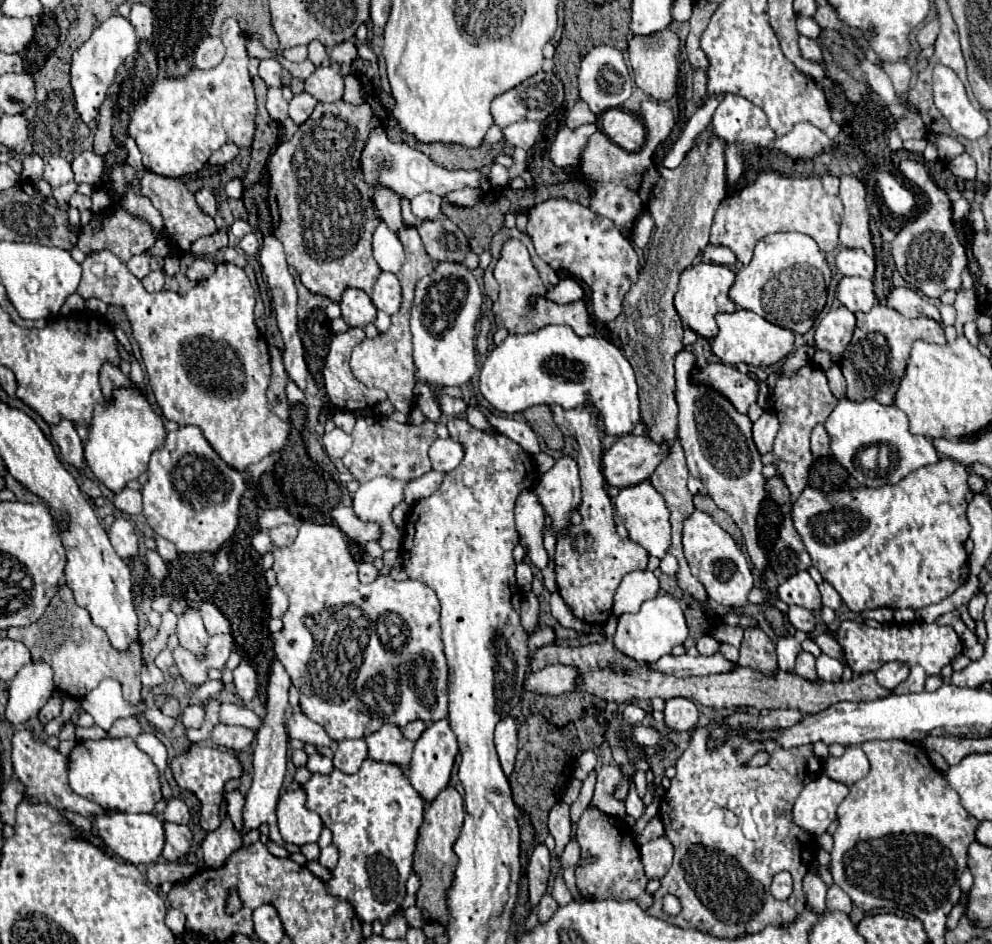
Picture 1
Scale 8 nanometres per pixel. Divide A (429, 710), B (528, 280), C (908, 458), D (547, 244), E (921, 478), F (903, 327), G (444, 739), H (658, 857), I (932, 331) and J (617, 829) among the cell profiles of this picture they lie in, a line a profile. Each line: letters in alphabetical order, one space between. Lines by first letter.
A
B
C
D
E
F I
G
H
J

